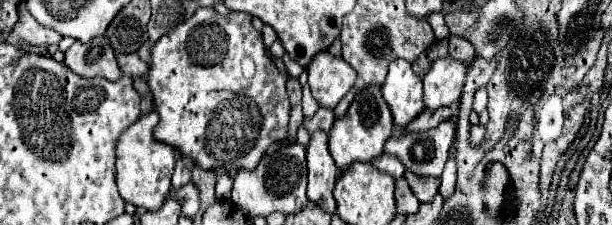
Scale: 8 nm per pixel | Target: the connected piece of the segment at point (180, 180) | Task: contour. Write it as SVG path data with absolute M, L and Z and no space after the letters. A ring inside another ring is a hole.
M178 159L178 161L176 161L174 175L172 175L172 187L174 187L174 189L184 187L186 183L190 183L190 177L192 177L192 165L186 163L184 159Z

